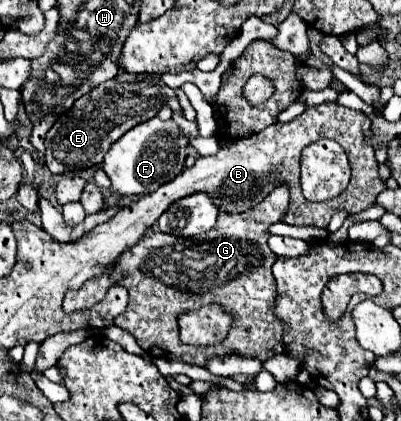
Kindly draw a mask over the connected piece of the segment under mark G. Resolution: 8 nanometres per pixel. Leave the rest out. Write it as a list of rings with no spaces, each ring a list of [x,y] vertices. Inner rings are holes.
[[[279,182],[257,206],[239,214],[221,212],[215,228],[203,236],[181,238],[155,230],[151,236],[141,238],[139,244],[119,256],[115,272],[95,276],[79,290],[67,290],[63,312],[73,314],[89,310],[101,302],[110,286],[123,284],[129,292],[129,306],[121,316],[117,316],[115,324],[135,336],[137,344],[157,358],[207,366],[211,358],[223,354],[239,354],[263,362],[275,354],[287,354],[287,346],[283,342],[285,324],[275,314],[277,288],[271,266],[275,264],[277,254],[267,246],[271,236],[269,226],[281,222],[287,210],[289,184]],[[101,278],[103,282],[99,282]],[[203,304],[221,304],[231,312],[239,312],[239,324],[231,328],[231,336],[227,336],[223,344],[191,348],[179,340],[177,314]]]

